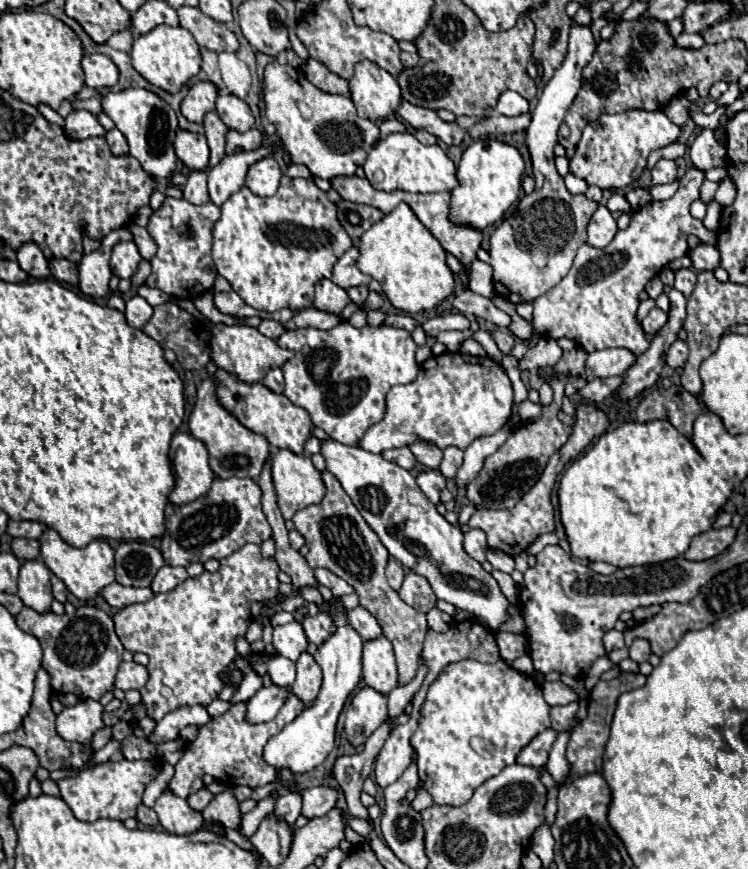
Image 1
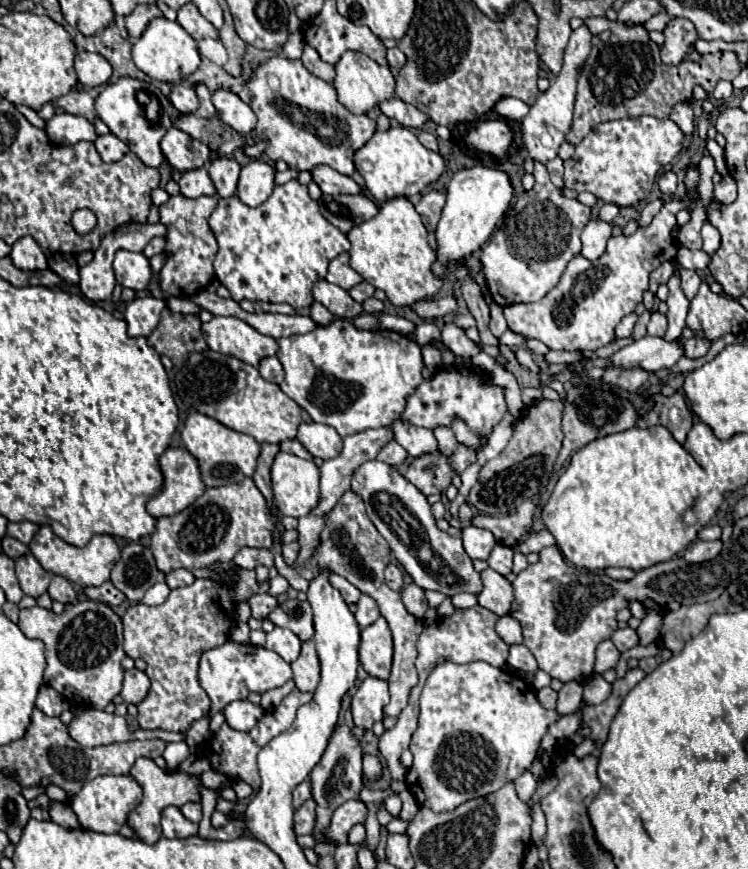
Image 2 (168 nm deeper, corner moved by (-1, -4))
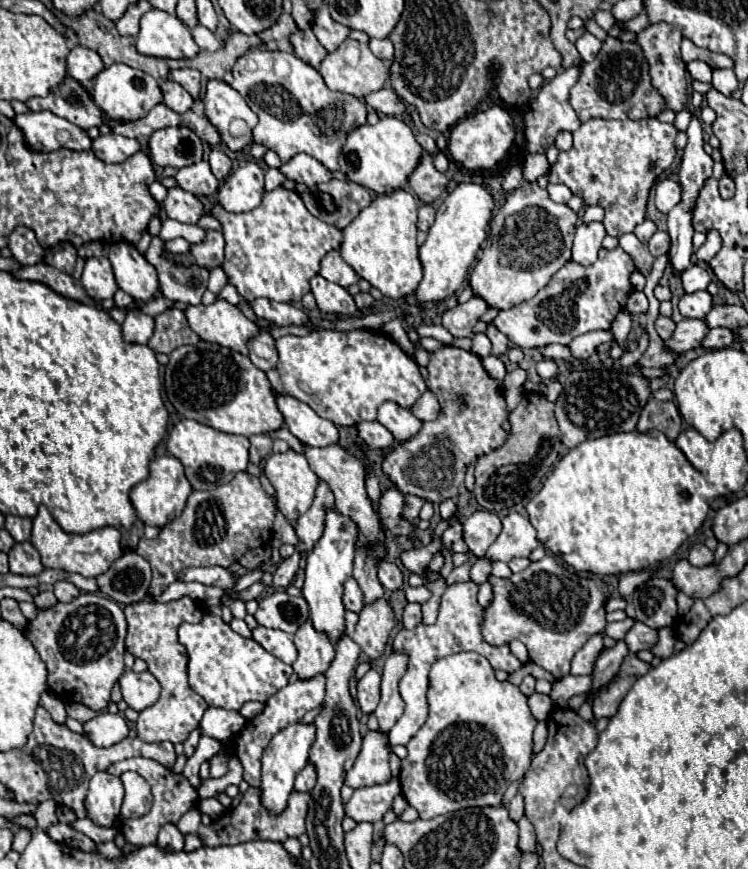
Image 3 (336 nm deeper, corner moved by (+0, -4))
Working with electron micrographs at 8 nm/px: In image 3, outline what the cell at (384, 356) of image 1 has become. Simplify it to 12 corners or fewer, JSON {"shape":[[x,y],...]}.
{"shape":[[385,332],[281,336],[285,392],[337,426],[427,388]]}

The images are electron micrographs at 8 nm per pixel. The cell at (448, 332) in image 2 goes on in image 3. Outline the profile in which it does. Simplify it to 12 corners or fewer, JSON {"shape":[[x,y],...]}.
{"shape":[[483,298],[443,314],[443,328],[455,338],[469,336],[479,316],[487,310]]}

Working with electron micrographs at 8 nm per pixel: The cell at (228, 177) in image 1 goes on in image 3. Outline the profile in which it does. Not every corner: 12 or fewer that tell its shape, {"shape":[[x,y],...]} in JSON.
{"shape":[[223,150],[209,154],[209,164],[217,180],[225,180],[233,168]]}

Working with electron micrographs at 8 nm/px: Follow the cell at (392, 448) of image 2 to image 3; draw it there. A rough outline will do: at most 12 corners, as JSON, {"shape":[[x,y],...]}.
{"shape":[[361,422],[359,438],[373,450],[391,450],[393,434],[379,422]]}

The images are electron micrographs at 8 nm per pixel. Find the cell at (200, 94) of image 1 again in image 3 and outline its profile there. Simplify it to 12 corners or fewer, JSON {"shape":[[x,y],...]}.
{"shape":[[173,80],[159,82],[163,102],[181,114],[193,106],[191,94]]}

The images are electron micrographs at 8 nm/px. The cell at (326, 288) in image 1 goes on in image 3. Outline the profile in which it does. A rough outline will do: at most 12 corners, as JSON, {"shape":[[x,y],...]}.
{"shape":[[319,274],[311,292],[325,314],[353,316],[355,300]]}

